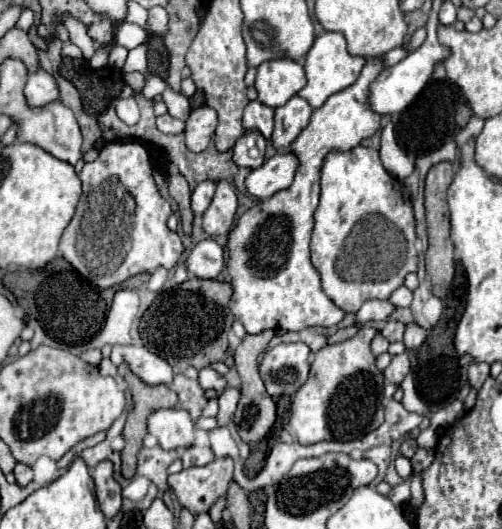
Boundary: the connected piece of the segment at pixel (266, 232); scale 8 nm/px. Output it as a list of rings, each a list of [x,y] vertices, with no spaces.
[[[368,60],[358,80],[332,94],[314,110],[310,124],[290,144],[290,152],[298,158],[294,182],[286,188],[254,204],[242,214],[228,234],[228,276],[232,284],[230,310],[248,334],[262,330],[304,330],[310,326],[334,326],[344,312],[322,292],[320,274],[310,262],[310,236],[314,228],[314,210],[320,194],[320,168],[324,156],[332,150],[352,150],[364,138],[380,128],[380,116],[368,108],[368,86],[382,70],[382,60]]]

